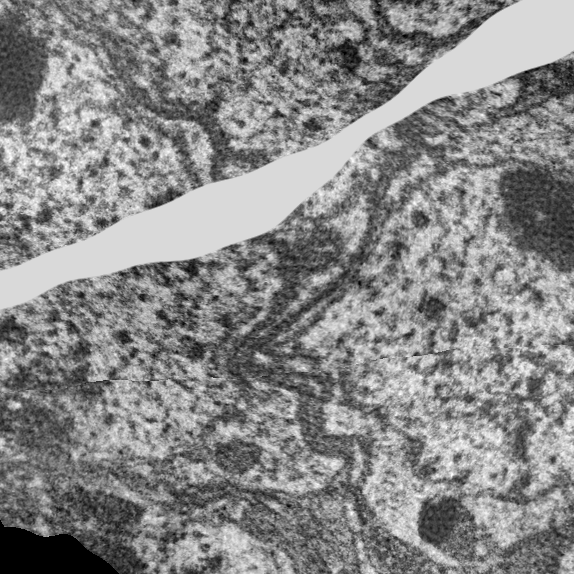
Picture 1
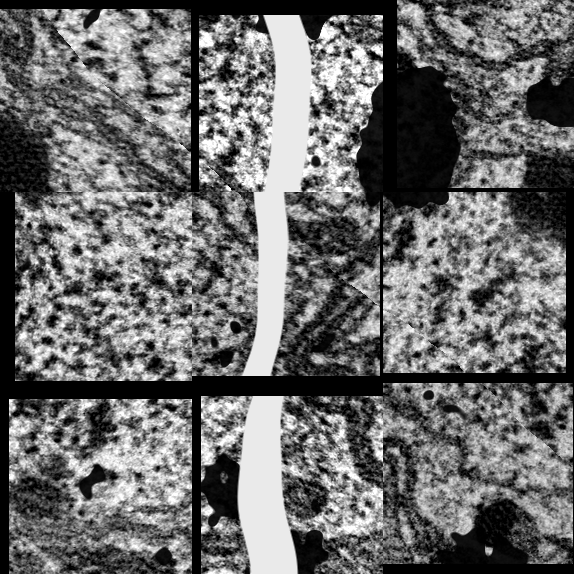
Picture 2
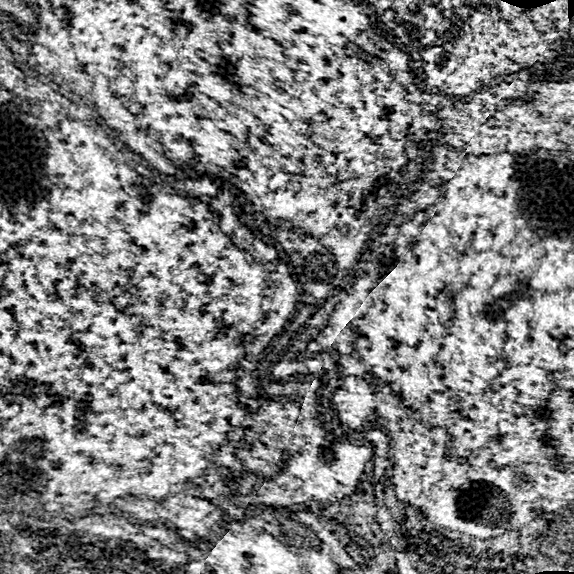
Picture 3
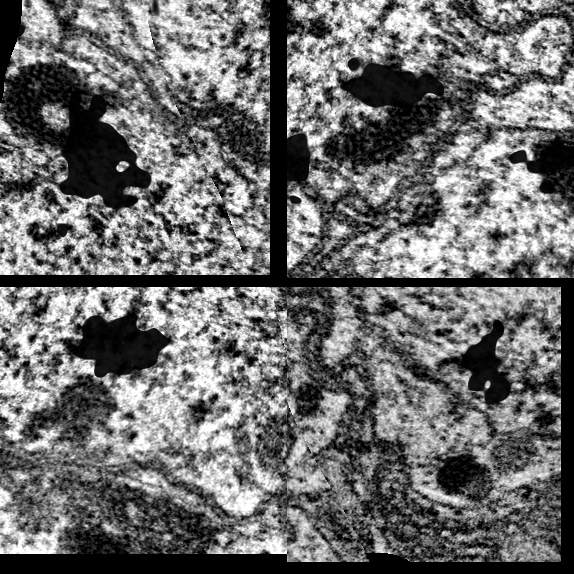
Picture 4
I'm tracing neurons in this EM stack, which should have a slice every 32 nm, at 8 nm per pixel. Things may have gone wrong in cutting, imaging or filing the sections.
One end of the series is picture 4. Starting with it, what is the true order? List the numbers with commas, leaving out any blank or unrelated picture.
4, 3, 2, 1

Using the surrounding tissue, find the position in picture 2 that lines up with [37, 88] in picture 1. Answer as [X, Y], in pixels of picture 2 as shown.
[47, 177]

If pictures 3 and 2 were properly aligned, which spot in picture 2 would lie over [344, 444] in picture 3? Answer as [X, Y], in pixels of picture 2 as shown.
[379, 480]

